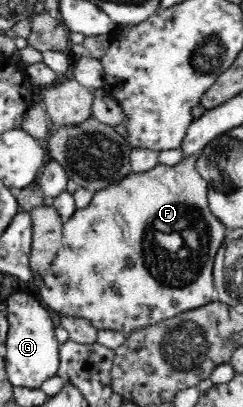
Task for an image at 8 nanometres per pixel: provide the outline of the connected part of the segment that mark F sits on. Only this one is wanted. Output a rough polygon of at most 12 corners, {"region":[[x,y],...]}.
{"region":[[196,158],[64,224],[61,317],[125,335],[213,302],[227,227]]}

